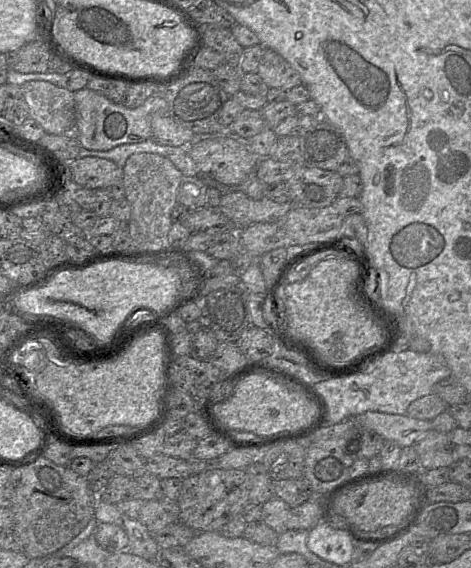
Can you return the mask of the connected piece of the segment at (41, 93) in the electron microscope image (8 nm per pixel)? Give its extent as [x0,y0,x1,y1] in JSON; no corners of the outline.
[20,80,74,134]

